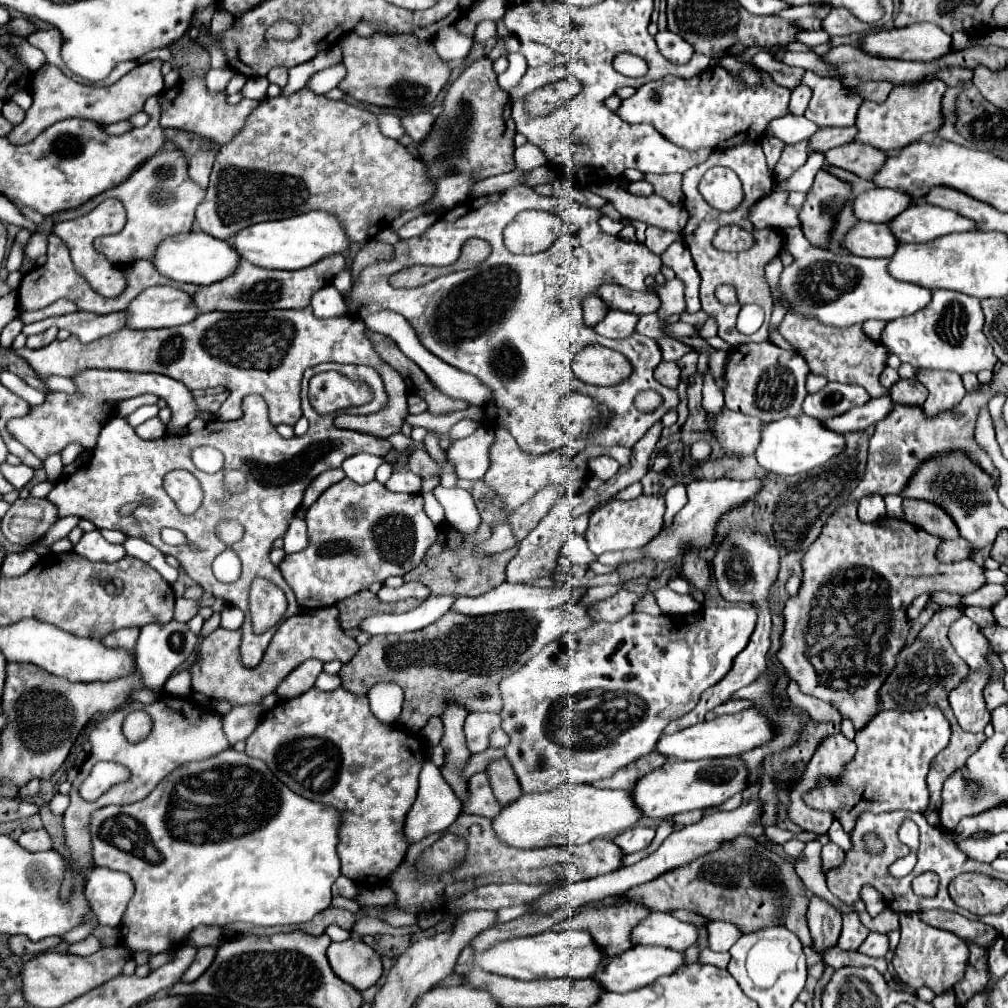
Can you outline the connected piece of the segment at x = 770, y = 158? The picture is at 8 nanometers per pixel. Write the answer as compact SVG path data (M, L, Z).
M775 137L764 138L762 140L762 149L765 154L767 165L771 174L774 172L775 165L777 164L781 151L785 143Z

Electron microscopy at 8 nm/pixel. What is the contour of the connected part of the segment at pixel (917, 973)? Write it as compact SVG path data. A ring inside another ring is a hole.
M901 913L899 919L901 919L901 943L893 957L893 967L899 979L913 991L923 985L931 987L935 993L955 987L963 979L965 967L969 963L969 947L955 933L935 929L919 921L917 913Z

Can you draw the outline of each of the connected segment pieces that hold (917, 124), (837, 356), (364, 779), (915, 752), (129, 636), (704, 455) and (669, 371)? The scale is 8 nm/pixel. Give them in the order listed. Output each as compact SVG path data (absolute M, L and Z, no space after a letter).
M931 81L919 87L895 87L885 103L863 101L855 119L857 127L855 141L887 153L887 151L899 151L905 145L917 141L921 135L937 131L937 127L941 125L941 97L945 89L947 89L945 83Z
M787 313L779 327L779 333L783 335L785 341L789 341L805 357L811 373L823 375L829 381L857 383L857 385L865 387L865 391L871 397L881 397L881 395L889 393L889 389L885 389L879 383L879 375L885 369L885 361L887 361L887 349L881 343L871 341L861 331L861 325L837 329L837 327L827 327L817 321L807 321L807 319L801 319L799 315Z
M313 687L295 699L279 701L247 739L245 753L263 759L277 779L297 795L339 811L341 825L337 855L341 859L341 875L367 881L367 877L387 879L403 861L409 847L403 837L403 821L417 797L419 771L425 757L425 749L419 741L417 747L409 745L411 739L405 731L397 729L395 725L381 723L371 713L367 697L347 693L341 687L335 691L319 691Z
M925 707L921 711L881 711L855 735L857 753L845 765L837 781L821 779L817 787L803 795L805 805L819 811L831 811L843 825L845 833L851 833L861 813L883 811L919 811L929 805L929 789L925 777L931 761L949 743L951 727L943 712L937 707Z
M129 627L129 629L117 629L113 633L109 633L107 637L103 637L103 643L107 647L123 647L127 651L133 653L133 647L135 647L135 641L139 637L139 629L137 627Z
M697 441L697 443L693 443L693 447L691 447L691 457L693 457L695 461L705 461L705 459L709 459L709 453L711 453L711 445L705 443L705 441Z
M661 361L655 369L655 379L665 385L665 387L671 387L675 389L679 385L679 365L677 363L667 363L667 361Z

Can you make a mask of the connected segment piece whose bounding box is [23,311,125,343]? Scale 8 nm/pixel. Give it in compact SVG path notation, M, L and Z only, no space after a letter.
M75 311L61 317L49 317L31 325L23 327L25 335L37 335L47 331L49 327L67 329L71 335L77 335L81 343L91 343L99 337L105 337L113 331L119 331L125 327L125 313L111 313L111 315L95 315L87 311Z

